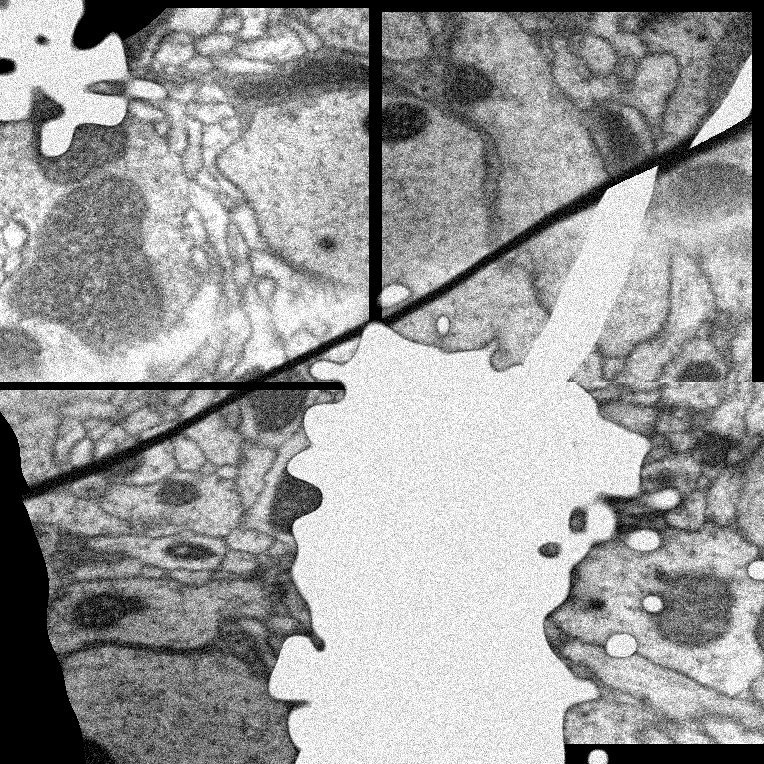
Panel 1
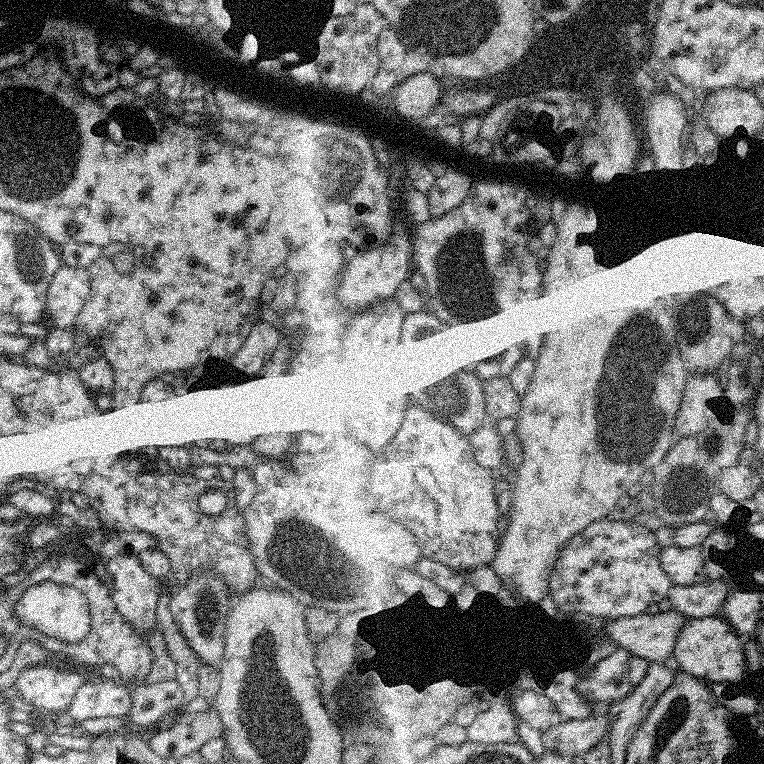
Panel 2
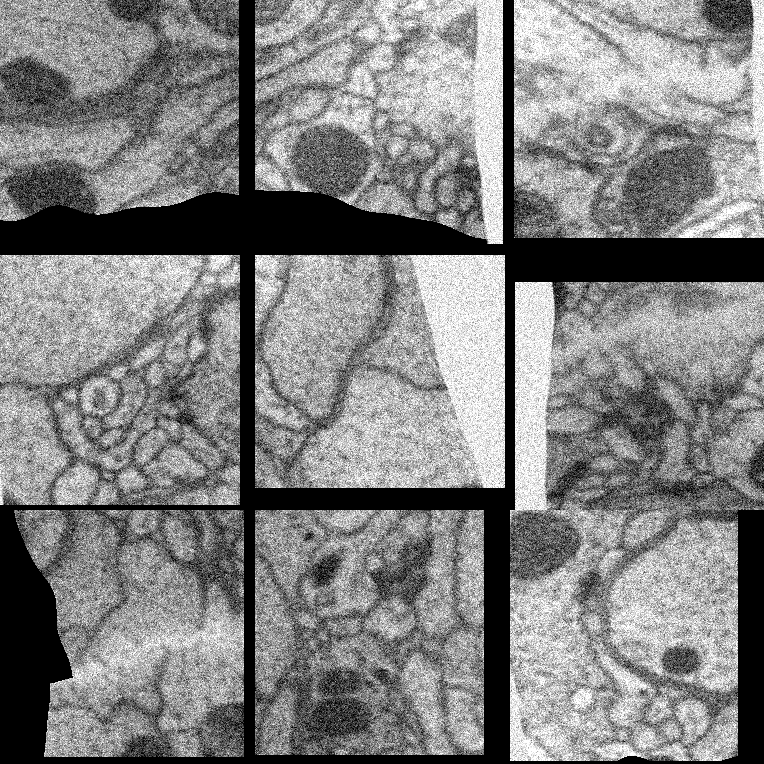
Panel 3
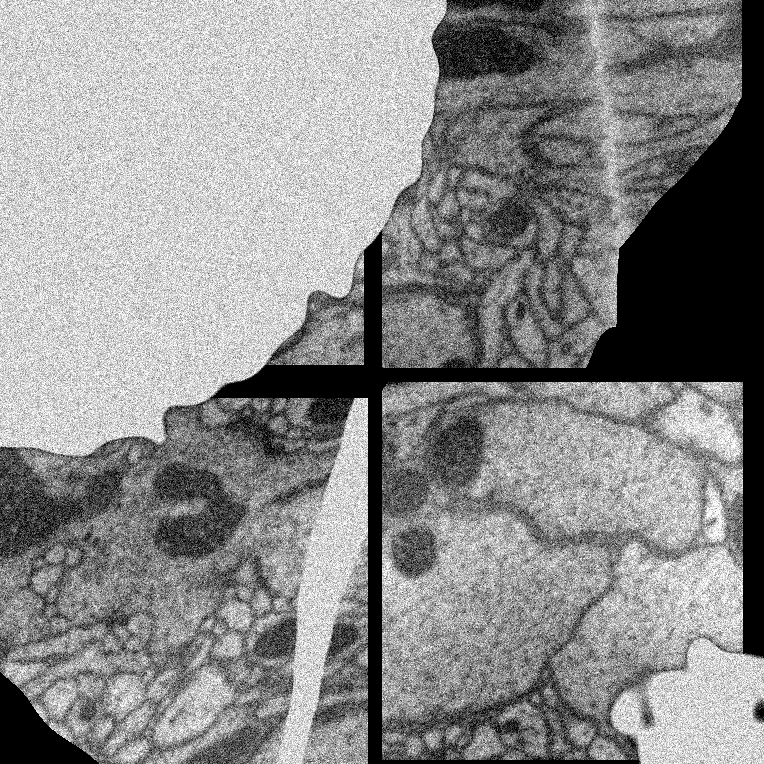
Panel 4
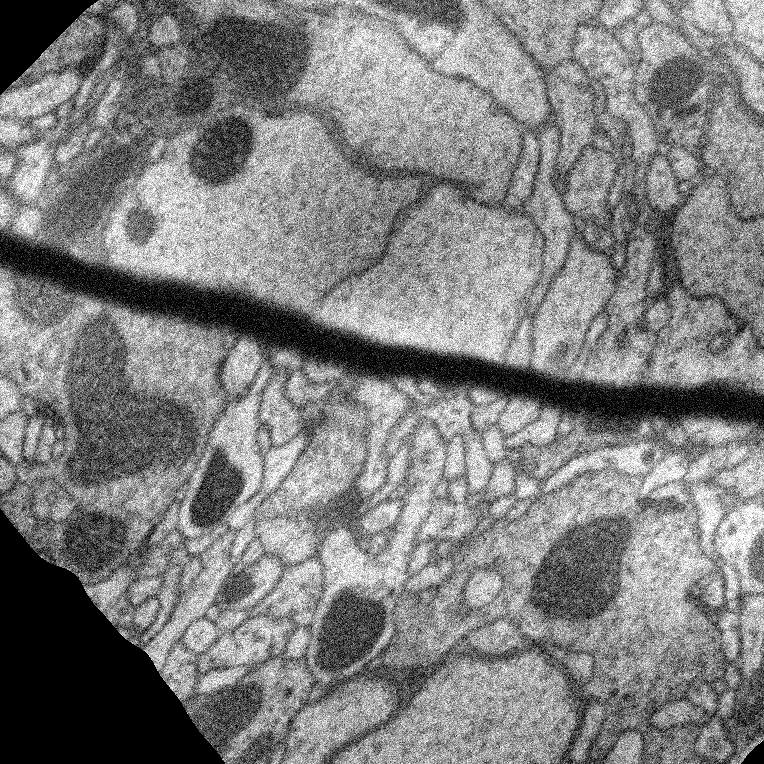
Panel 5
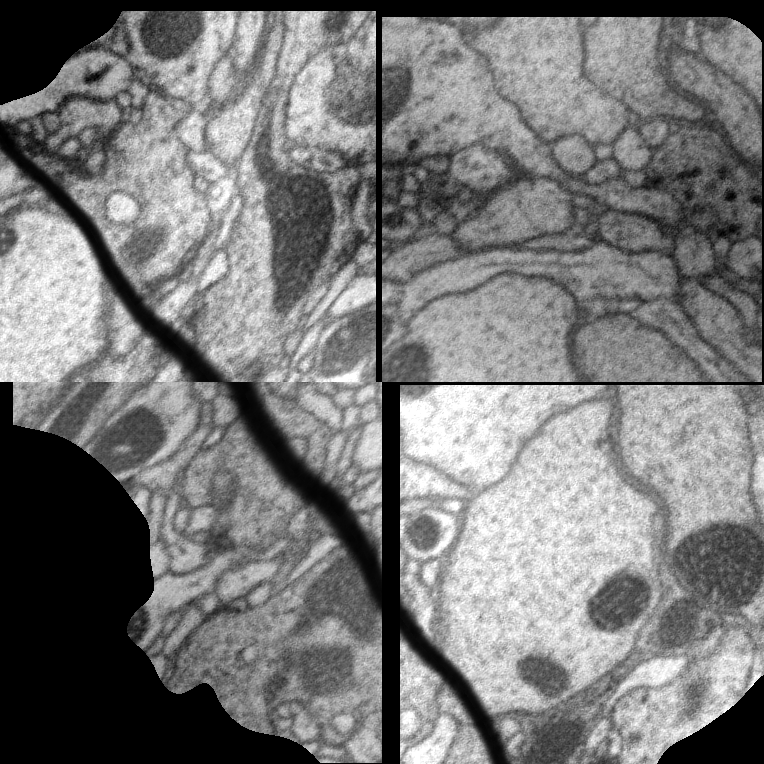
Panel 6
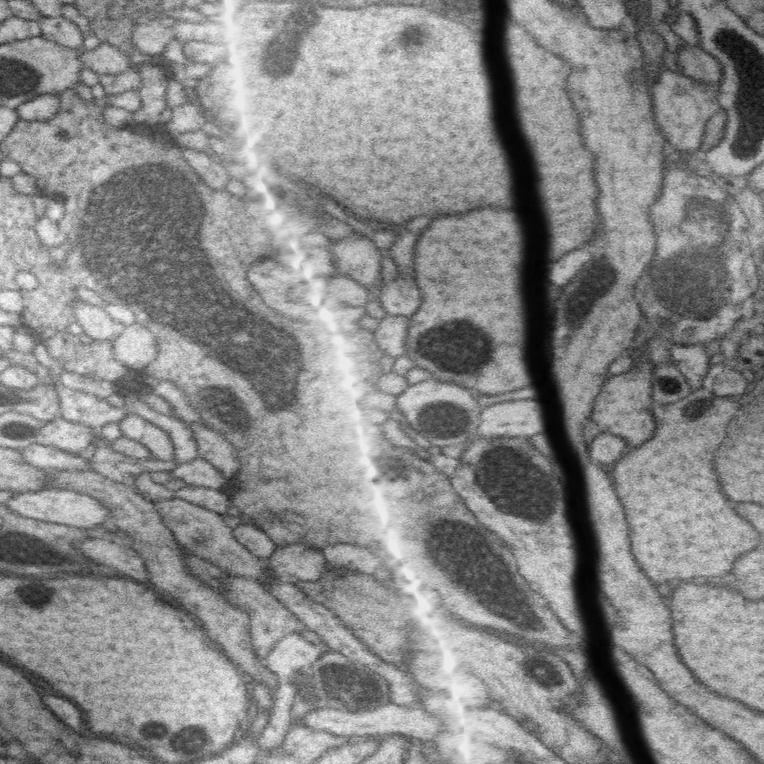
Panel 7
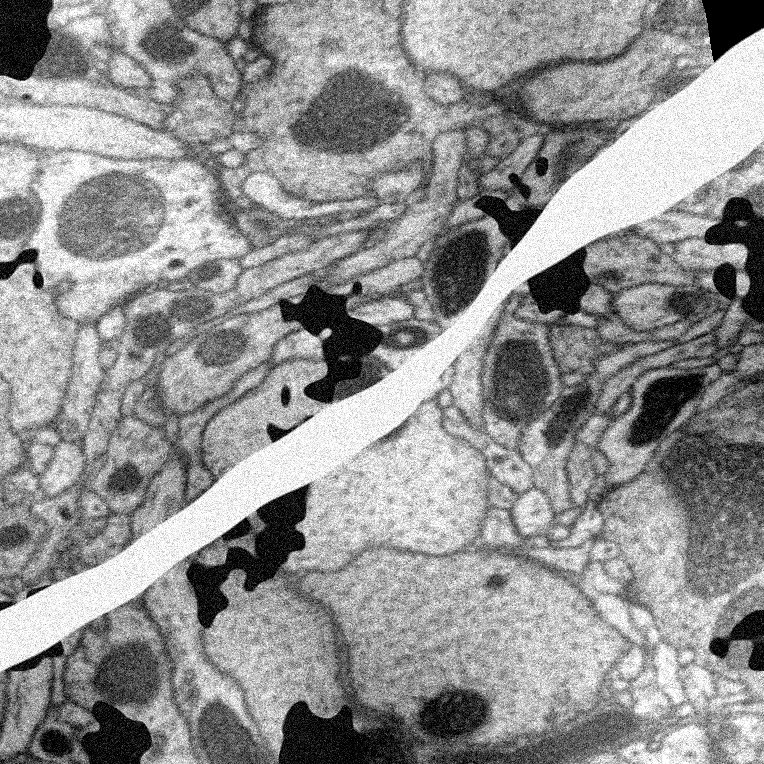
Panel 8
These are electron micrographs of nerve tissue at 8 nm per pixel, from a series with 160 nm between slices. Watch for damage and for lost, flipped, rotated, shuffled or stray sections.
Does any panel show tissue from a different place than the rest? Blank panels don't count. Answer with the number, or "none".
2

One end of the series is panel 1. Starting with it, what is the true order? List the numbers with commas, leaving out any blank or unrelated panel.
1, 8, 5, 3, 6, 4, 7

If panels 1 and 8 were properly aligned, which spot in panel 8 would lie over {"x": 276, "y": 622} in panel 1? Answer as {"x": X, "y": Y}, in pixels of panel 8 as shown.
{"x": 448, "y": 130}

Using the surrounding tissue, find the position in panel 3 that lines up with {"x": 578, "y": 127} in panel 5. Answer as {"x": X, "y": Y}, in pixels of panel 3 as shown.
{"x": 455, "y": 688}

